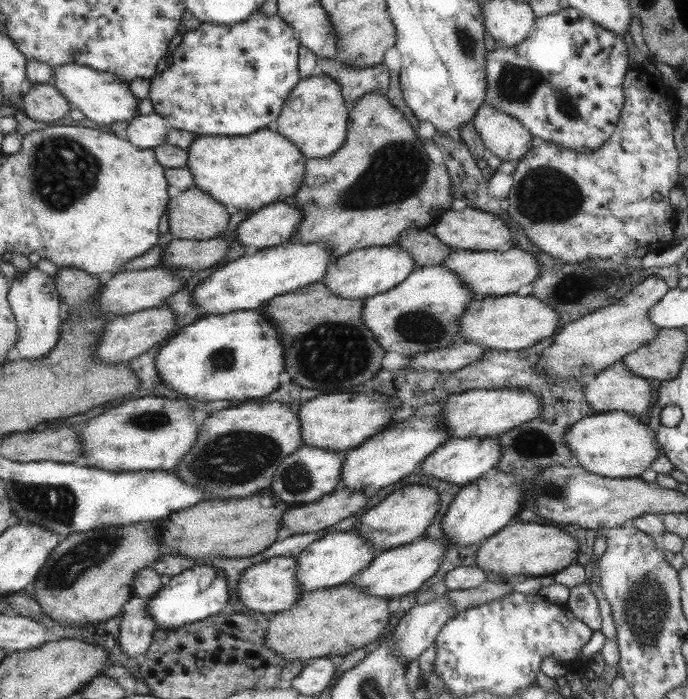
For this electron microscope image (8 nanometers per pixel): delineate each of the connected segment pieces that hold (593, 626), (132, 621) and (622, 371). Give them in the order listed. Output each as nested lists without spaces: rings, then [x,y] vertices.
[[[584,582],[569,589],[564,607],[574,614],[575,618],[586,623],[592,631],[600,630],[601,617],[599,617],[597,601]]]
[[[141,605],[135,614],[122,615],[117,643],[126,656],[135,660],[137,655],[148,650],[156,629],[153,617],[147,614],[145,605]]]
[[[621,360],[592,374],[583,383],[588,406],[596,413],[623,411],[639,417],[649,408],[651,386],[631,371]]]

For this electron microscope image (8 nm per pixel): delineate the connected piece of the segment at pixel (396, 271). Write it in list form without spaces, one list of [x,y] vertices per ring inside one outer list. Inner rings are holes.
[[[397,245],[370,246],[337,256],[327,264],[322,280],[331,293],[346,299],[365,299],[387,292],[405,281],[414,266],[411,254]]]

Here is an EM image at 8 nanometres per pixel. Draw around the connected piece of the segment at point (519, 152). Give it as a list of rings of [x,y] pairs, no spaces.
[[[483,102],[471,125],[488,148],[501,161],[518,161],[529,153],[534,139],[513,115]]]

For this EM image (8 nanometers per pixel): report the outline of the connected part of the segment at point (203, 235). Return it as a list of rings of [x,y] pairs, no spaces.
[[[193,184],[171,198],[168,230],[174,239],[207,240],[225,230],[229,215],[219,201]]]

